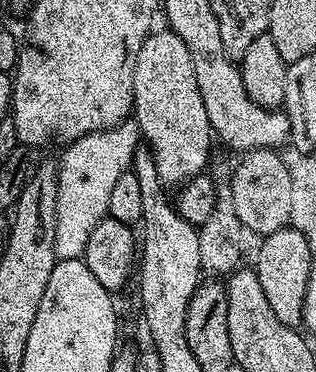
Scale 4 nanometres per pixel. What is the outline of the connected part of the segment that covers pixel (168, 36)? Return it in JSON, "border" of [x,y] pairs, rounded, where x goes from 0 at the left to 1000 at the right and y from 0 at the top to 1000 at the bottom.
{"border":[[[491,81],[459,102],[421,188],[421,263],[421,323],[481,409],[509,495],[576,500],[614,473],[646,470],[668,376],[674,387],[668,331],[661,306],[649,306],[649,274],[636,274],[636,242],[623,242],[611,156],[598,156],[585,113],[554,86]]]}

